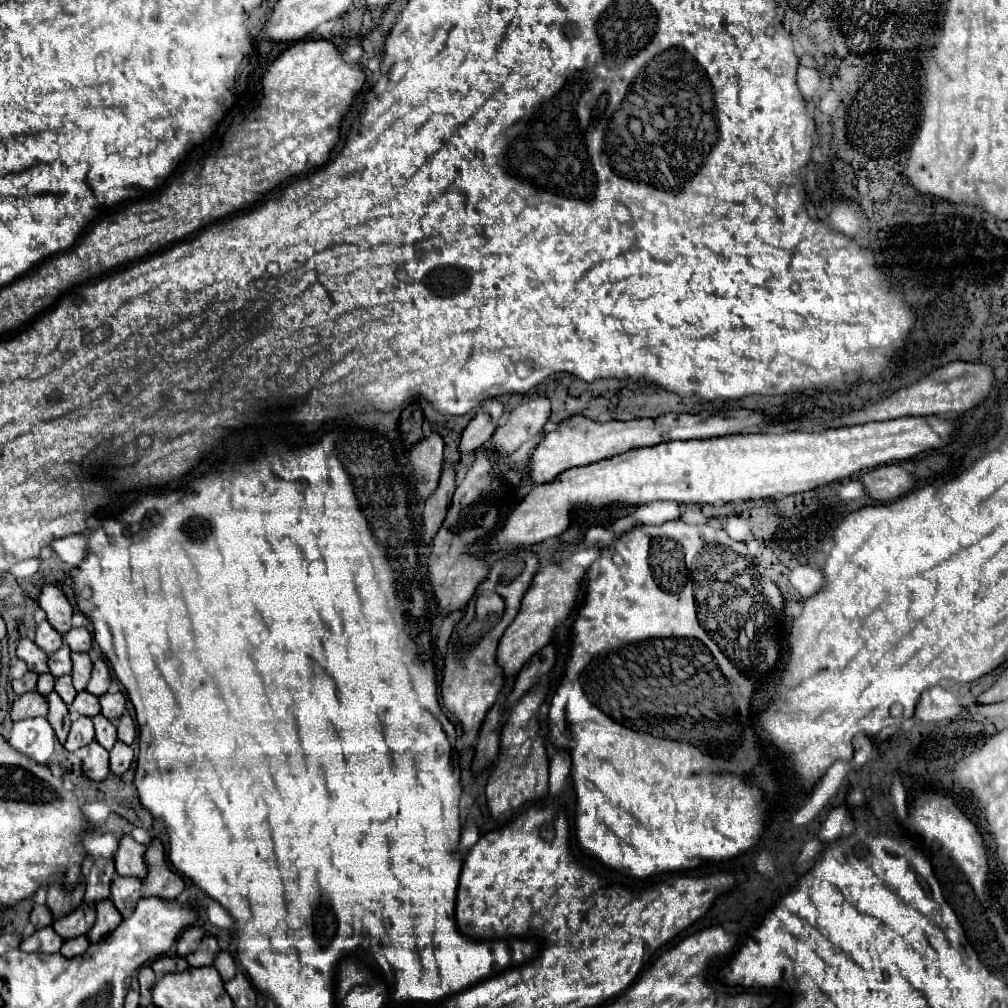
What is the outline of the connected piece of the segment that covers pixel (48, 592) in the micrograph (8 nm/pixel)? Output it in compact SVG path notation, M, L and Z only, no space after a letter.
M45 586L41 596L39 596L39 606L47 612L47 620L49 624L59 632L59 634L67 634L73 626L71 626L71 616L73 616L73 608L69 604L69 600L65 598L65 594L55 588L55 586Z

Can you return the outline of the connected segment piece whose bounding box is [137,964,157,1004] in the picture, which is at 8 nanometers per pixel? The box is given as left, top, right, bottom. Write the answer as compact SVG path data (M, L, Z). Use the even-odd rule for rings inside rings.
M143 966L141 970L139 970L139 986L141 986L141 1000L143 1000L143 1004L149 1004L151 1002L151 988L153 988L153 984L155 984L155 980L157 980L157 976L155 976L155 972L151 970L151 966Z

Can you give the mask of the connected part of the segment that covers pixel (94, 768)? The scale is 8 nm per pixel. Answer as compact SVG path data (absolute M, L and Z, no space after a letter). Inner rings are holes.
M93 740L89 746L89 756L83 760L83 772L91 780L105 780L109 774L109 752Z

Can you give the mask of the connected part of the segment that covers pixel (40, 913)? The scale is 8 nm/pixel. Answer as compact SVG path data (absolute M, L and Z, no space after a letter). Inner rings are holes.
M35 906L33 908L33 912L31 912L31 924L39 930L39 928L43 928L43 926L51 926L51 918L49 918L49 910L45 910L45 906Z

